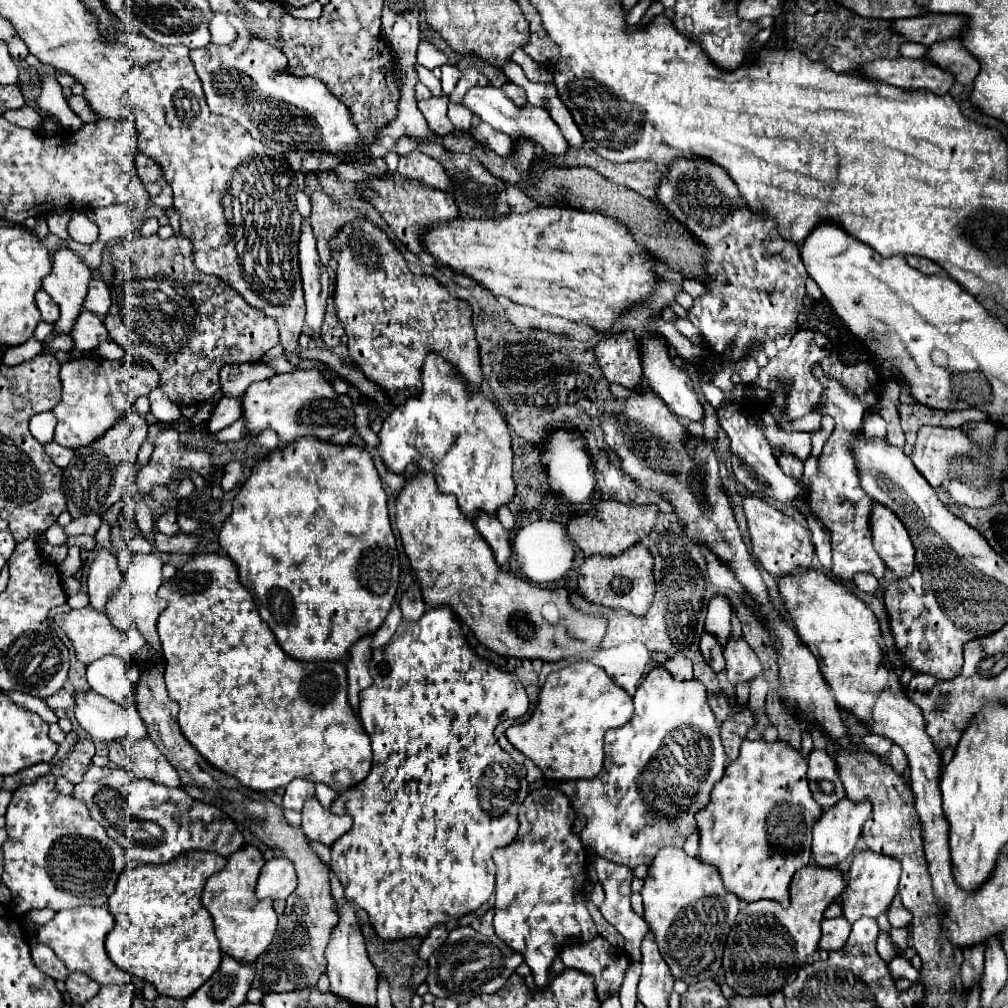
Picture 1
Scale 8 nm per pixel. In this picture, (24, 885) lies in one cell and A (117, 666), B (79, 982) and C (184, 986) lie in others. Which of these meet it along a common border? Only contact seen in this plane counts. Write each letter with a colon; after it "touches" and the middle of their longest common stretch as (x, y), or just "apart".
A: apart
B: apart
C: touches (115, 885)

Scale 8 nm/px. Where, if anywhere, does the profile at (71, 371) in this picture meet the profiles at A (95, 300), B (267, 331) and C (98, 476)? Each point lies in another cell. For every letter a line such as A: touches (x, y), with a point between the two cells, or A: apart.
A: apart
B: touches (158, 375)
C: touches (107, 430)

